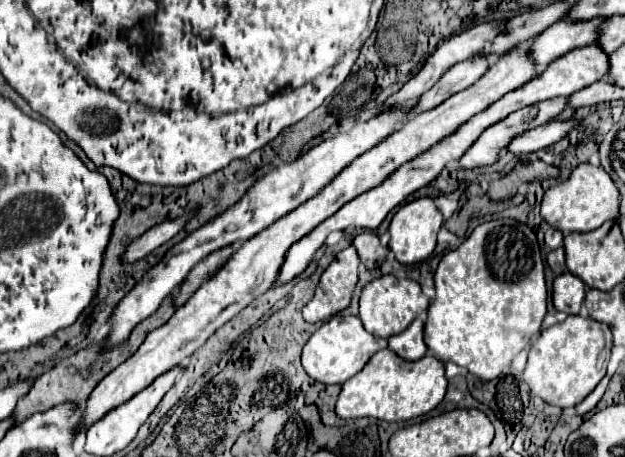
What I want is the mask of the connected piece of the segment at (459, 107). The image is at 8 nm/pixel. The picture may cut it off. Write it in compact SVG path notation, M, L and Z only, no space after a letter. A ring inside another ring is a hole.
M519 45L509 55L493 59L487 73L477 83L451 95L447 101L443 101L435 109L419 113L411 117L409 121L405 121L393 135L387 135L387 139L377 143L377 147L371 147L369 151L365 151L365 155L359 155L353 163L349 163L349 167L345 167L345 171L341 171L337 179L325 185L313 199L307 199L307 203L293 209L289 215L285 215L285 219L273 223L273 227L267 227L265 231L261 231L261 235L253 235L253 239L247 239L247 243L243 243L233 253L233 257L223 265L223 269L215 277L211 277L207 283L203 283L195 291L195 295L181 309L177 309L175 315L165 325L151 331L147 339L143 341L143 345L125 363L121 363L115 371L105 375L105 379L101 379L101 383L93 389L93 393L87 399L87 405L81 415L81 423L77 423L77 433L87 431L87 427L91 427L95 421L105 417L111 409L127 403L139 391L149 387L159 375L181 365L221 325L225 325L231 317L235 317L241 309L245 309L255 297L271 289L279 275L279 267L283 263L285 251L303 235L307 235L311 229L315 229L319 223L323 223L327 217L337 213L341 205L349 203L363 191L377 187L397 167L401 167L401 163L407 163L415 159L417 155L425 153L431 145L451 135L461 123L465 123L465 119L477 115L477 111L483 111L491 103L501 99L501 95L517 89L519 85L527 83L533 77L537 77L537 71L531 59L527 57L527 45Z

